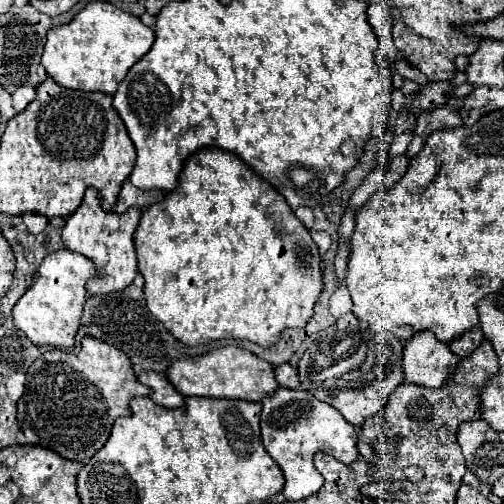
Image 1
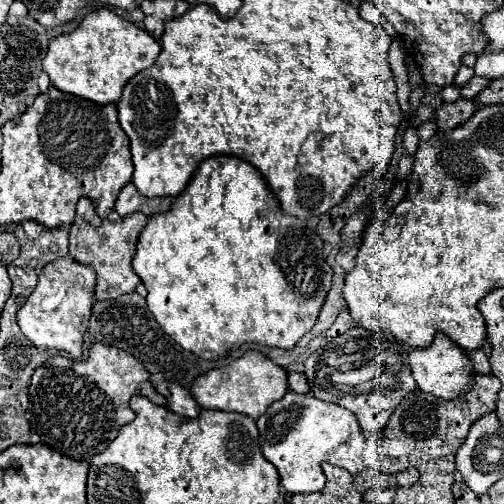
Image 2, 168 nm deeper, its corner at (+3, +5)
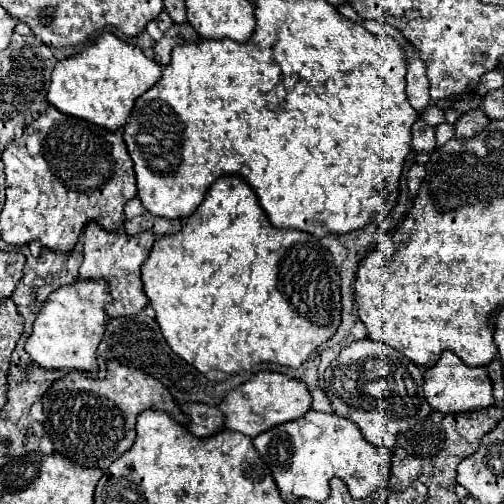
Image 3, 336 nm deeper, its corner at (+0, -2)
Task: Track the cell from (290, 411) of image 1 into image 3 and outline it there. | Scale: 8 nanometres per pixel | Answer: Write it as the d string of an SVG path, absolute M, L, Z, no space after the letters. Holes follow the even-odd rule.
M311 410L303 420L271 428L253 440L255 450L267 456L271 476L281 496L311 498L325 502L329 496L329 480L339 476L349 486L353 498L367 498L369 494L387 486L391 476L391 452L373 446L351 420L337 414L323 414Z

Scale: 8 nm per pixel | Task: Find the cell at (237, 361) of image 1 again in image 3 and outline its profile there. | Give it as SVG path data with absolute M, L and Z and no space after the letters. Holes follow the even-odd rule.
M257 372L247 384L227 392L223 404L219 406L225 414L225 426L229 430L241 432L249 438L255 438L261 432L267 432L279 424L293 422L303 418L311 410L309 388L301 380L293 380L279 372Z

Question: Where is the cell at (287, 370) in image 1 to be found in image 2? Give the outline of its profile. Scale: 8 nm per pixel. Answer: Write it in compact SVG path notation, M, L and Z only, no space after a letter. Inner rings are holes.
M288 373L288 385L296 393L306 393L308 391L308 383L306 383L304 373Z

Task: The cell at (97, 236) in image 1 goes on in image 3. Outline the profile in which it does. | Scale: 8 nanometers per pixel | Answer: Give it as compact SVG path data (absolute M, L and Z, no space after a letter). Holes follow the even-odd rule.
M89 222L85 228L85 244L83 244L83 264L79 268L81 280L105 280L109 284L109 292L113 302L107 304L105 312L109 318L119 316L135 316L147 304L147 296L141 284L141 264L147 260L155 242L155 234L143 232L139 236L127 236L125 232L107 232L99 228L99 224Z

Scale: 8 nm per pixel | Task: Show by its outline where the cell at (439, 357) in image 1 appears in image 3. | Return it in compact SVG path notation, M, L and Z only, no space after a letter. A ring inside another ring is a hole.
M443 352L439 362L433 368L429 368L423 378L425 378L425 398L431 404L431 408L441 414L461 414L495 406L493 386L487 368L485 366L471 368L463 364L453 352Z

